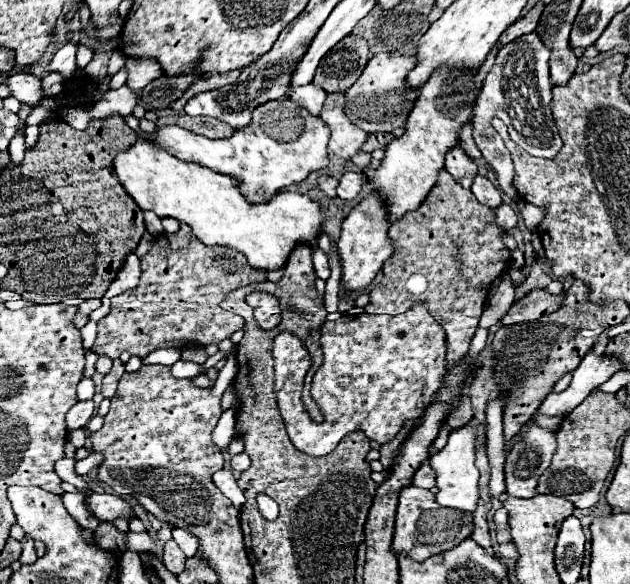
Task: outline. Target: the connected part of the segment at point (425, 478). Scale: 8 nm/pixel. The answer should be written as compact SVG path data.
M424 461L418 467L418 471L414 473L412 485L420 487L420 489L432 489L432 487L436 487L436 475L434 475L434 471L432 471L432 467L430 467L428 461Z

